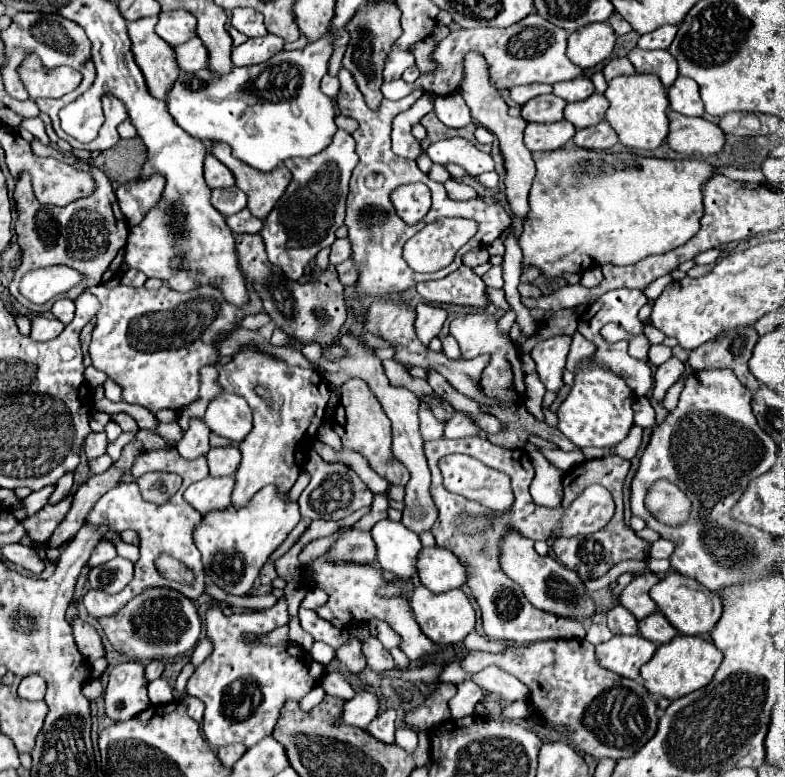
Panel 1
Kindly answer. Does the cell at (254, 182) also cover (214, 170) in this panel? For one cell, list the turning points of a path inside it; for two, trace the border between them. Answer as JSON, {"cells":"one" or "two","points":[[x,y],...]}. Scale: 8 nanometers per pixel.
{"cells":"two","points":[[211,152],[219,161],[221,161],[221,163],[223,163],[223,165],[226,165],[233,172],[233,175],[236,179],[236,186]]}

